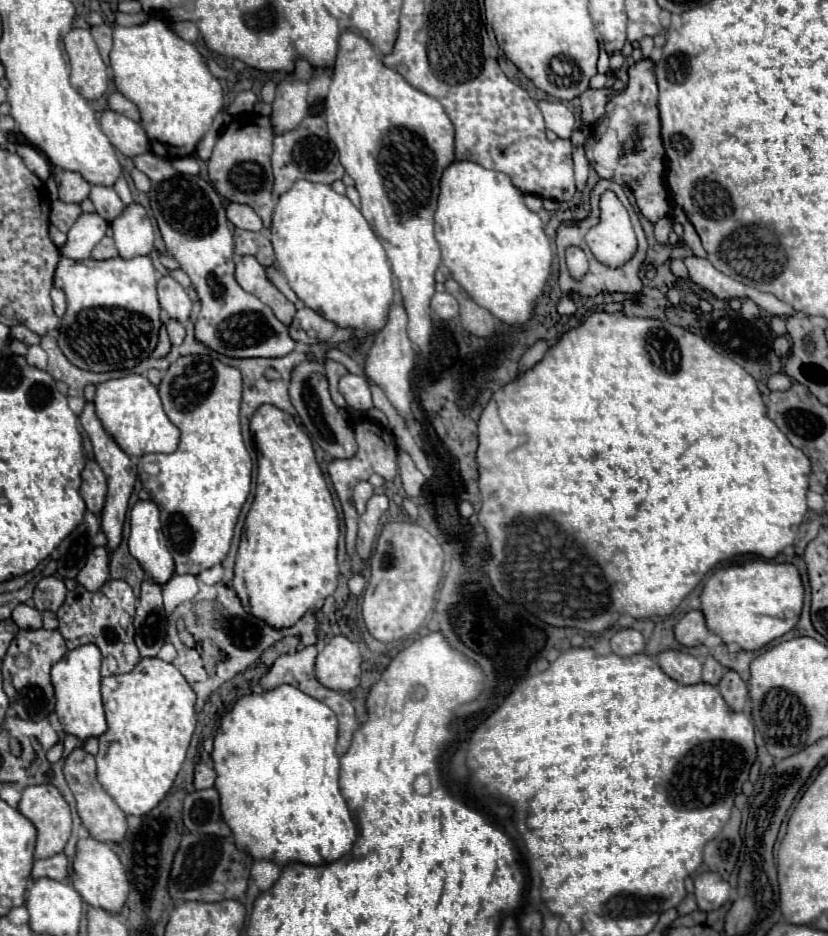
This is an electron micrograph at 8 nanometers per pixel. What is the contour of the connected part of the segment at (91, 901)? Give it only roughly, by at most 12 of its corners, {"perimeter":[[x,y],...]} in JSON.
{"perimeter":[[78,839],[72,885],[118,913],[130,891],[112,845]]}

